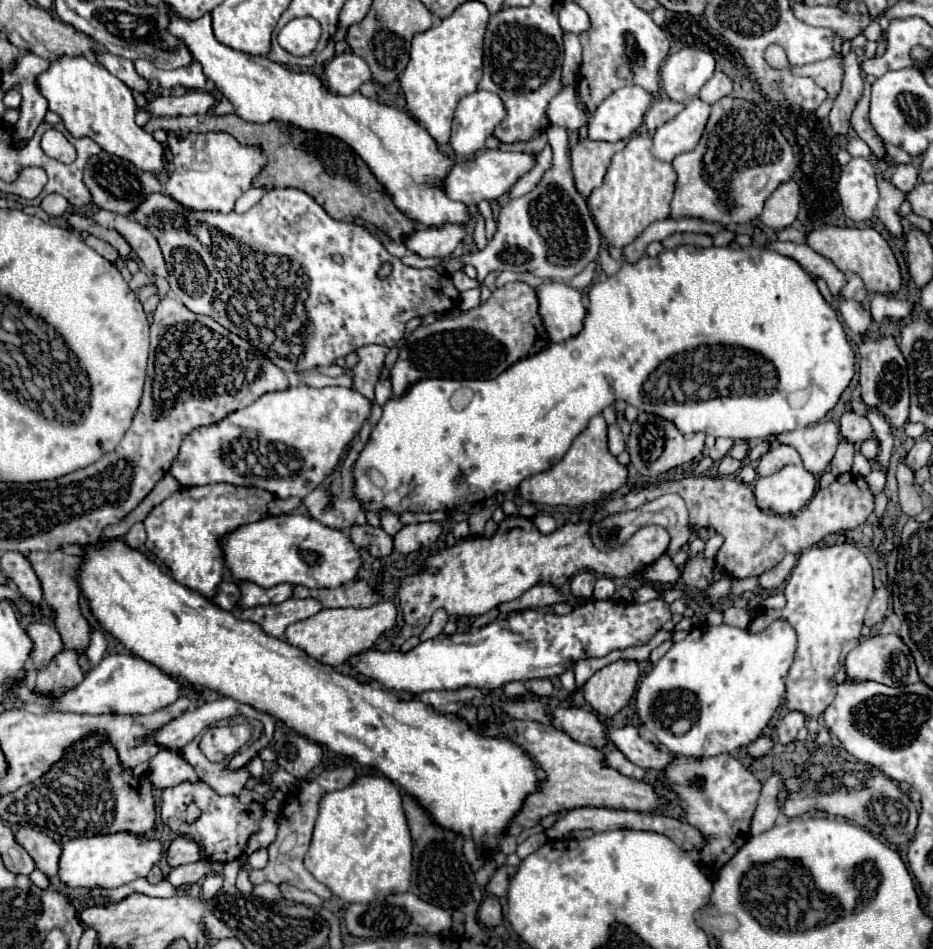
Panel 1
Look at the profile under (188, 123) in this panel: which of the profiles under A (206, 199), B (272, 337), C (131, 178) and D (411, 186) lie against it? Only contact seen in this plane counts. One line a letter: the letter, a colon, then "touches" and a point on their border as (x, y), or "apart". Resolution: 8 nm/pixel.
A: touches (234, 138)
B: touches (314, 200)
C: apart
D: touches (309, 131)

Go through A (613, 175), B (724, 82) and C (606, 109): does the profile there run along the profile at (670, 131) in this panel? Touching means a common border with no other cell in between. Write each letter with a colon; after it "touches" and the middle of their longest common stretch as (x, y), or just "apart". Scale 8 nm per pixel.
A: touches (654, 154)
B: touches (703, 100)
C: apart

